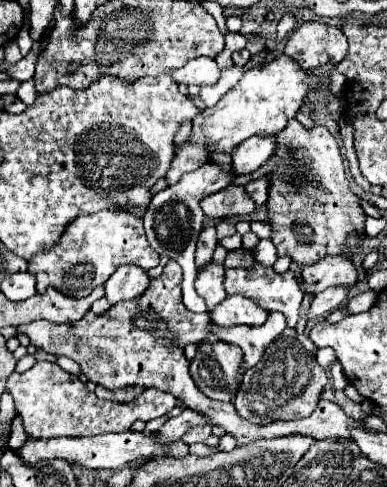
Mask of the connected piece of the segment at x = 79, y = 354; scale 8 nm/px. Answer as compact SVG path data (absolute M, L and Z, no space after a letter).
M169 260L163 274L159 278L151 280L151 284L149 284L149 288L145 290L143 296L139 296L139 298L135 298L131 302L119 302L119 304L111 306L103 316L95 316L93 312L89 312L79 322L71 322L71 324L55 324L55 322L47 322L47 320L37 320L37 322L31 322L31 324L23 324L17 330L21 334L27 334L35 348L45 350L45 352L55 354L55 356L67 356L67 358L75 360L81 366L81 372L91 382L95 382L95 384L99 384L103 388L115 390L115 388L127 388L127 386L143 386L143 388L157 388L157 390L173 394L175 398L179 398L183 408L197 410L207 420L209 426L225 428L225 434L231 434L237 440L237 446L243 446L247 442L261 440L261 438L285 436L285 434L305 434L305 436L323 440L323 438L333 438L333 436L335 438L351 438L351 432L349 432L351 428L369 430L359 420L349 418L343 412L343 408L339 404L331 402L331 400L321 400L309 418L299 418L299 420L291 420L291 422L271 422L267 426L255 426L255 424L249 424L247 420L239 418L233 404L215 402L215 400L207 398L195 386L195 382L193 382L193 378L189 374L189 360L185 358L183 350L185 350L187 344L197 344L197 342L207 338L207 334L209 334L207 326L209 326L211 318L209 318L207 312L195 314L195 312L191 312L191 310L187 310L183 306L183 302L181 302L181 280L183 280L181 266L177 262L173 262L173 260Z

